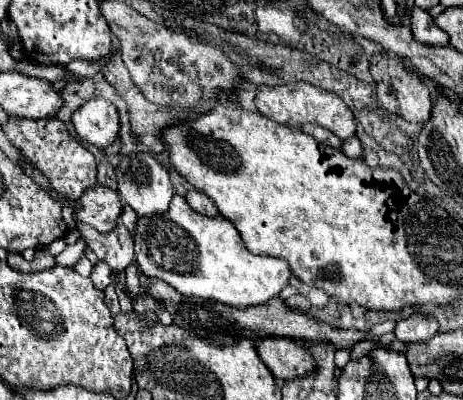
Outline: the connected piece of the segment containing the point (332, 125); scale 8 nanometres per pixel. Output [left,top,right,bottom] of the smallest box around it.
[255,83,357,141]

